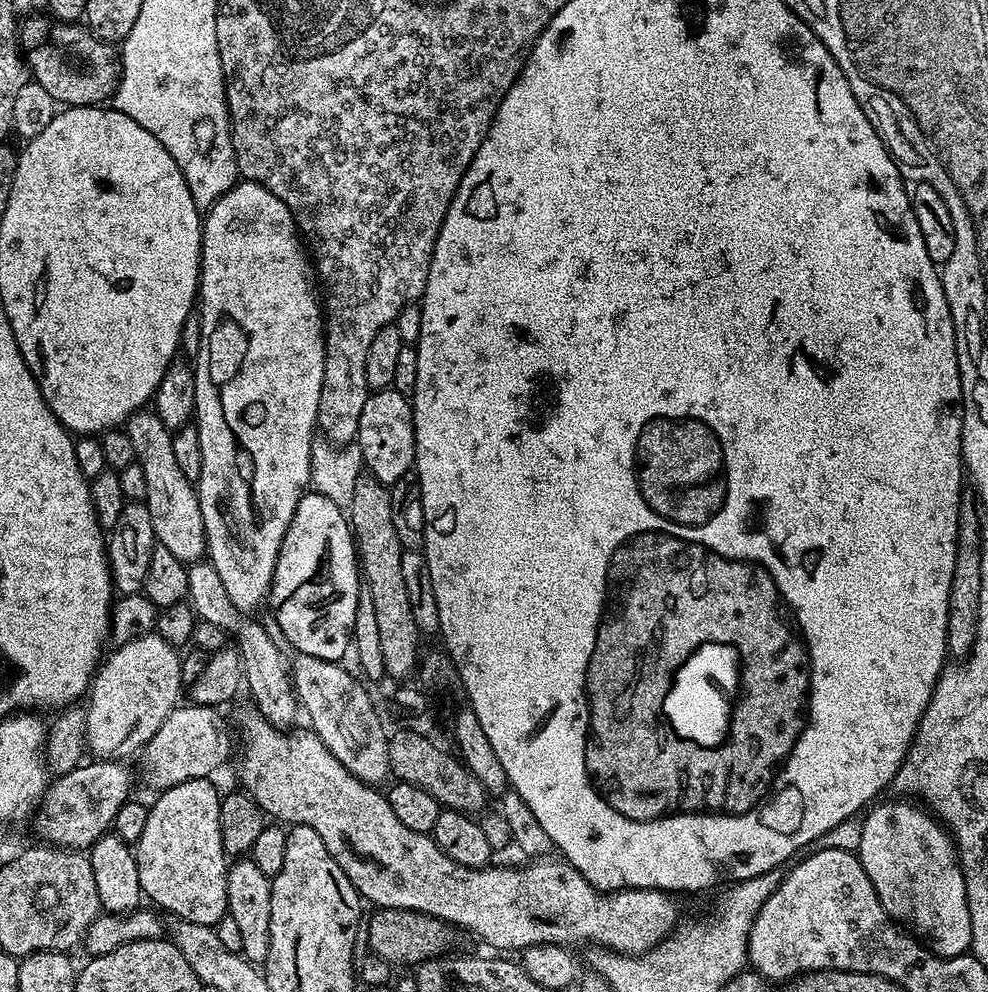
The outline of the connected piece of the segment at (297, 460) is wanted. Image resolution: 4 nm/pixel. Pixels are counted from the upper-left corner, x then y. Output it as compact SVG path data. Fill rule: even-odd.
M241 179L218 202L207 209L200 233L200 286L198 289L198 315L202 330L202 346L194 361L196 374L196 410L194 427L198 430L198 442L202 446L202 474L198 481L202 493L203 512L210 518L210 563L218 572L230 601L243 614L252 614L260 603L269 599L274 578L274 566L278 562L278 550L282 538L294 518L294 510L303 498L312 478L312 441L317 439L318 398L322 390L324 373L325 317L318 292L312 289L314 268L309 253L302 243L292 211L266 186L252 180Z

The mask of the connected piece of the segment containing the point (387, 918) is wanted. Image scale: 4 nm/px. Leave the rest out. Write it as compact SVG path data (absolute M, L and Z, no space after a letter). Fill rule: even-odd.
M376 908L373 916L366 920L368 939L366 945L371 955L387 960L393 966L412 964L419 966L425 960L435 960L453 951L457 929L444 920L415 912L409 908Z

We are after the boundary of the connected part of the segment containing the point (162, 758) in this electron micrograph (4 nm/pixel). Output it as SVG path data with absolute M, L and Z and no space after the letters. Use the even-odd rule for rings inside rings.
M185 703L177 706L162 726L158 734L142 749L144 756L144 780L155 790L173 788L187 780L202 780L211 777L215 768L220 768L228 760L228 732L224 720L216 708L204 704Z

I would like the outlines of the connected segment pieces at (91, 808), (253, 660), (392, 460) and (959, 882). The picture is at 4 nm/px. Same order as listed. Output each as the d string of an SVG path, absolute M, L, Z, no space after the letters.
M96 760L81 763L79 768L70 770L64 776L51 781L40 807L34 813L36 832L48 846L91 849L92 843L109 835L118 810L133 795L132 776L123 763L114 760Z
M245 618L241 625L233 628L231 633L237 640L235 643L238 645L244 670L243 683L246 685L246 692L248 688L253 702L256 703L255 709L276 728L291 729L295 725L292 723L296 720L296 712L298 716L296 690L292 686L288 662L279 652L274 638L270 638L262 624L256 620L252 621L252 618Z
M393 387L373 391L366 398L366 406L362 406L355 443L362 450L367 475L378 482L390 486L398 482L402 474L413 471L416 463L416 435L411 399Z
M904 798L896 799L900 800L894 801L893 804L877 803L875 807L863 817L863 819L865 818L864 825L858 828L858 855L860 857L860 864L866 870L870 882L882 902L882 906L888 911L888 915L896 921L897 925L903 926L911 935L923 941L937 956L965 955L972 947L972 931L970 930L970 906L966 902L966 882L964 881L962 870L960 869L960 857L956 855L956 842L952 839L948 829L940 823L939 819L937 819L931 811L925 810L919 803L909 802Z

